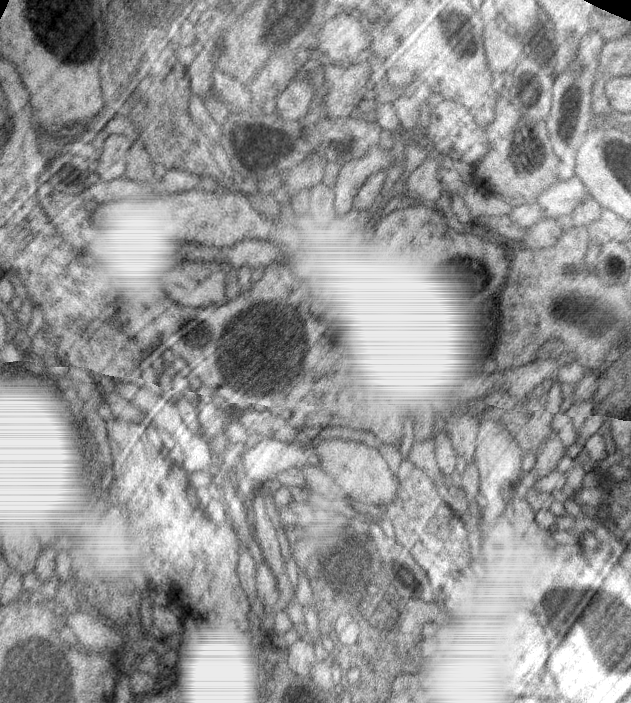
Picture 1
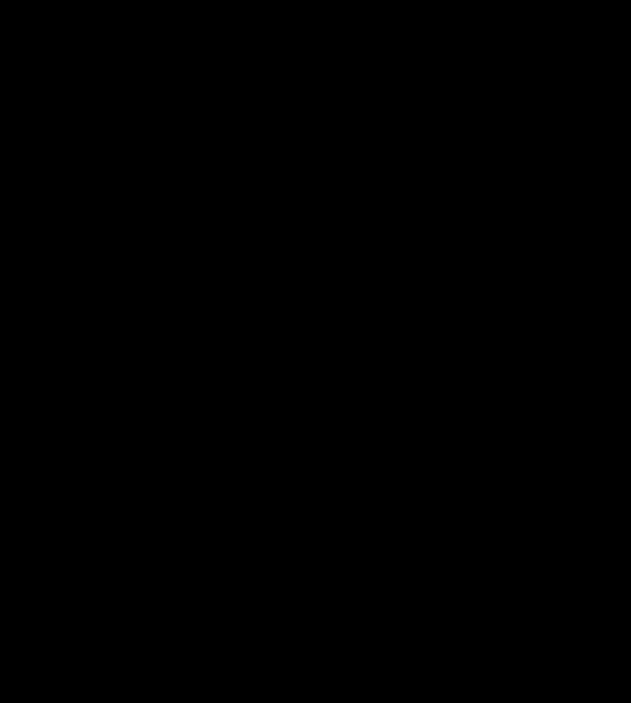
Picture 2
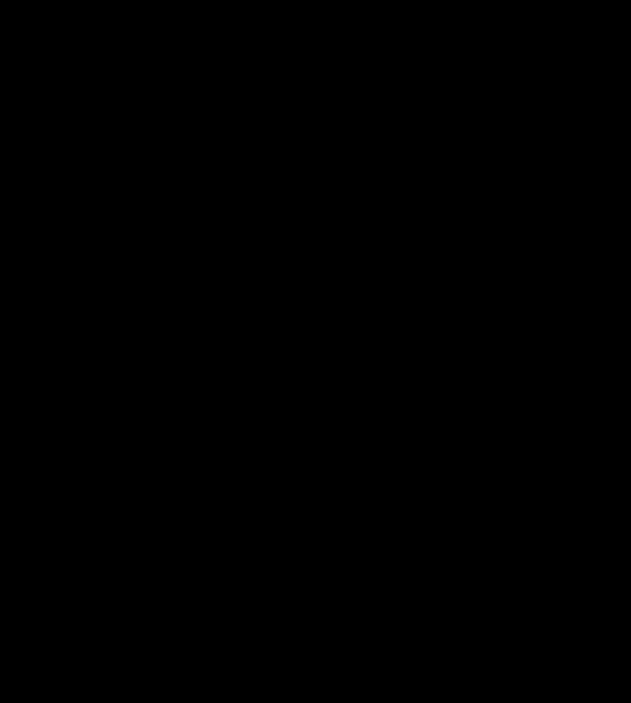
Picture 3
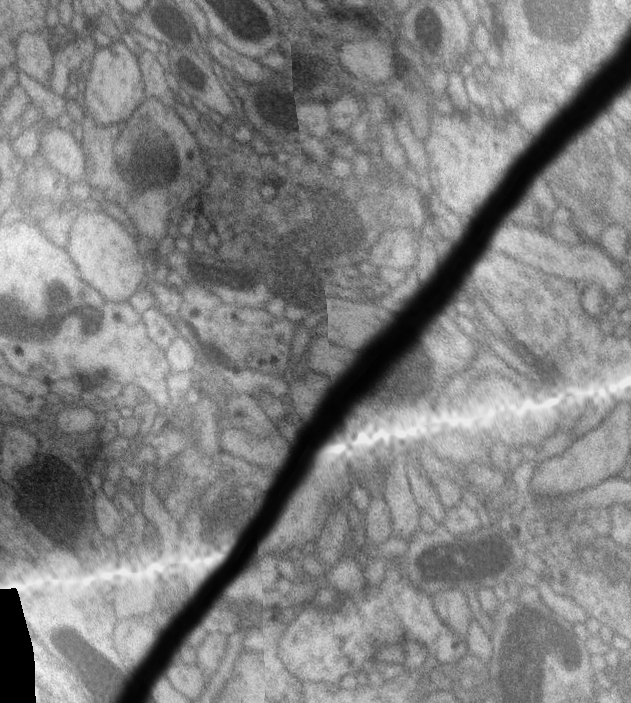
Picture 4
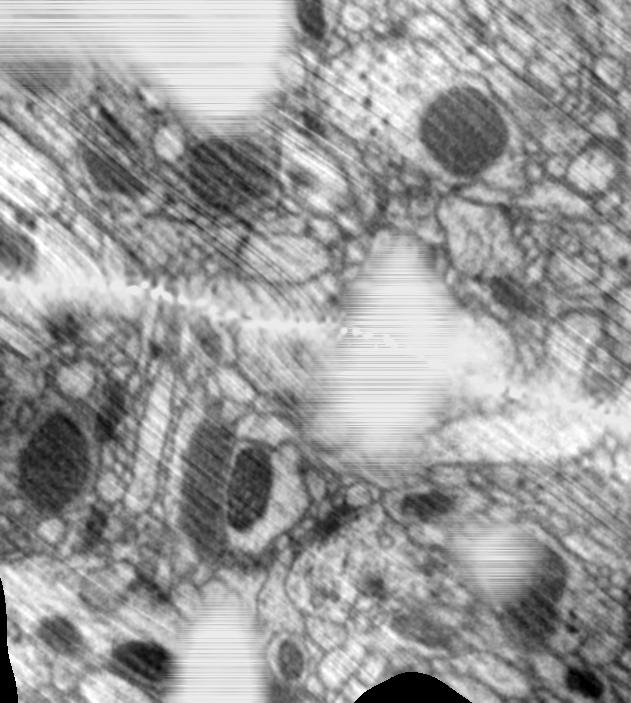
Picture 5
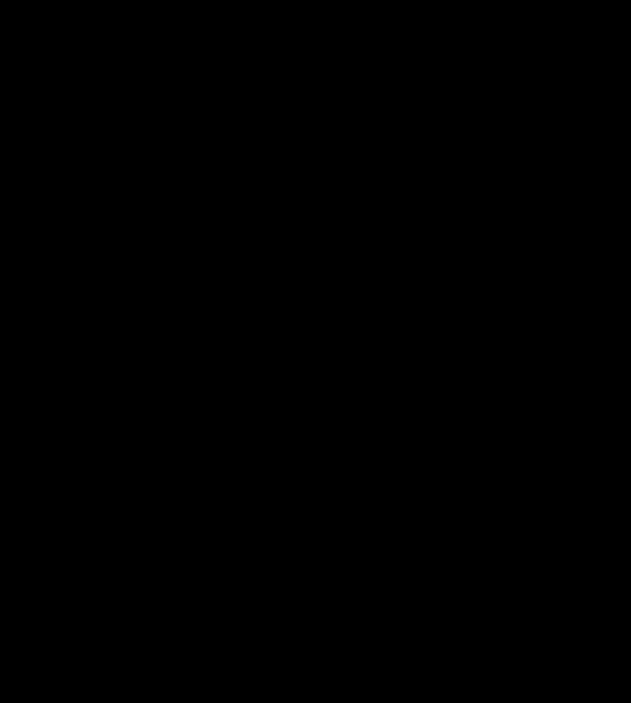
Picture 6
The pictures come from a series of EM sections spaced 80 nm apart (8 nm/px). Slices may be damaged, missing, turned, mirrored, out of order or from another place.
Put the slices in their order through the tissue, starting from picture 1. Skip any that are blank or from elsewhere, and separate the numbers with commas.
1, 4, 5

